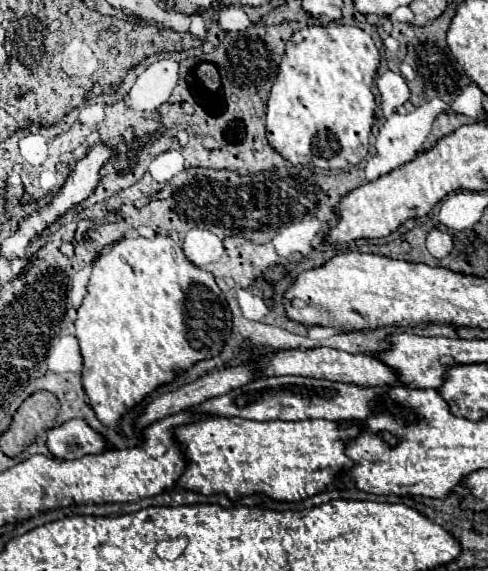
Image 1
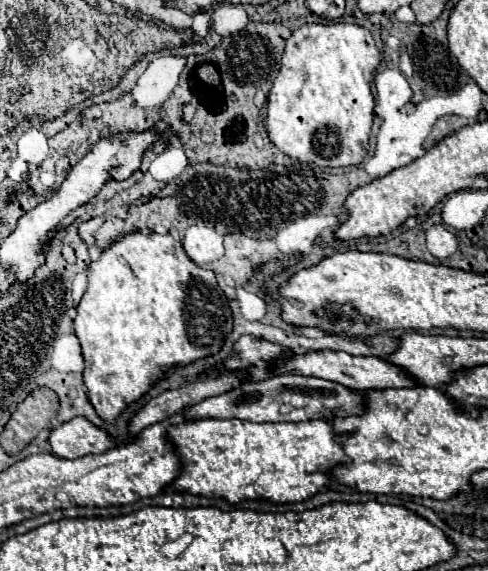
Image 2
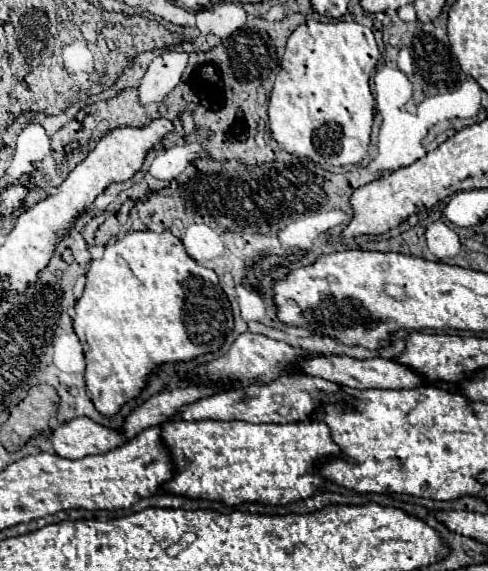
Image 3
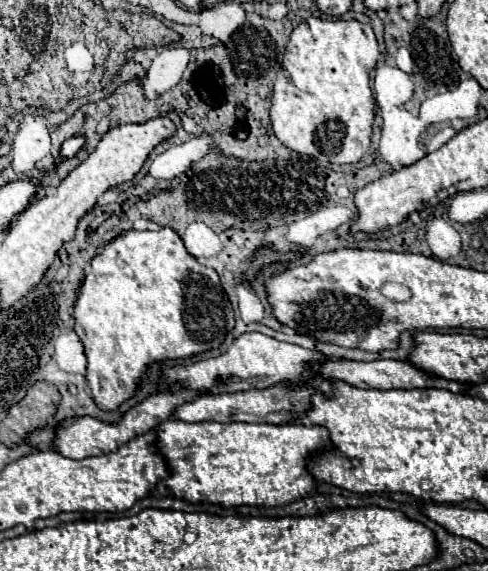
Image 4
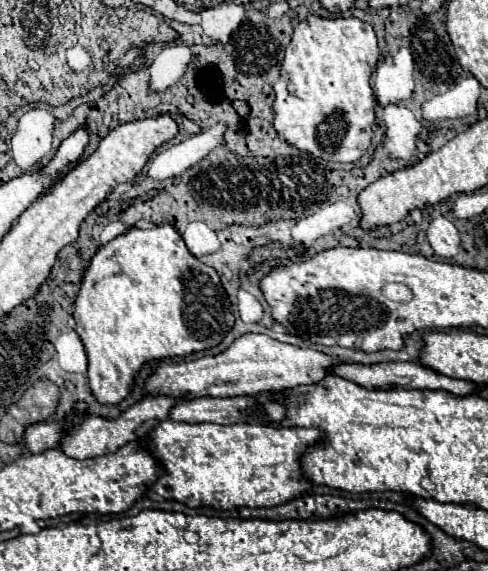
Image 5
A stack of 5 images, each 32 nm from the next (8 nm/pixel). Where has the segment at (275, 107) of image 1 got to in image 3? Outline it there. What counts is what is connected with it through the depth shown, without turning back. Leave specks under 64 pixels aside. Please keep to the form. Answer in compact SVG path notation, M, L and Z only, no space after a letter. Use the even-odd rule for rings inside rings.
M306 20L288 38L282 58L282 70L276 76L270 94L270 132L274 140L290 154L310 158L318 164L346 166L358 164L370 146L370 132L374 120L374 98L370 92L370 74L380 58L372 28L358 22L318 22Z

